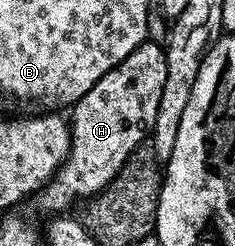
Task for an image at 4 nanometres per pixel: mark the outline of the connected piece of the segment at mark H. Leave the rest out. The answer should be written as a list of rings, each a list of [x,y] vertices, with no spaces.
[[[146,41],[130,57],[126,57],[114,69],[105,75],[71,108],[70,126],[72,128],[72,144],[63,165],[56,175],[38,192],[40,207],[52,213],[64,213],[67,207],[76,202],[87,201],[97,195],[126,165],[130,153],[136,146],[149,138],[150,128],[154,125],[154,117],[158,117],[158,101],[162,101],[162,85],[166,85],[166,57],[161,44]]]

